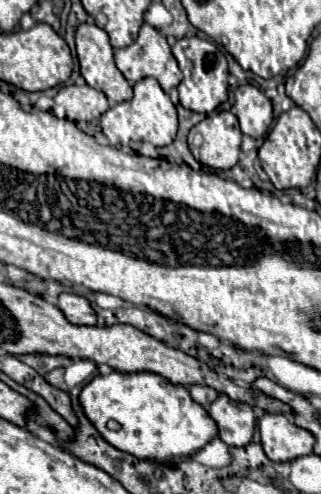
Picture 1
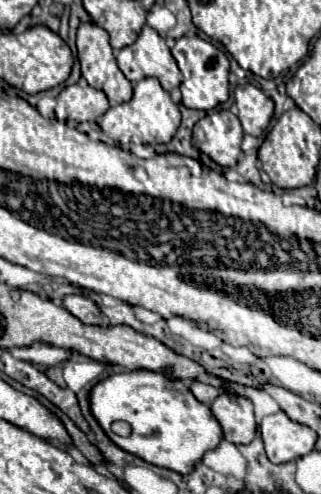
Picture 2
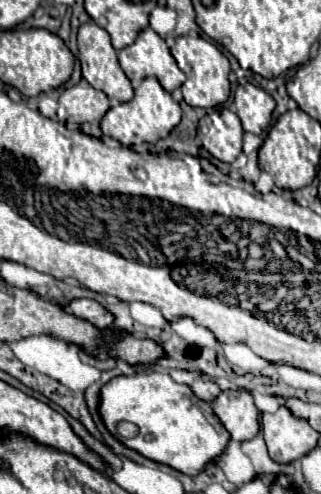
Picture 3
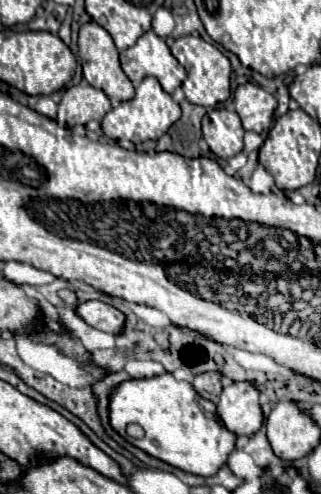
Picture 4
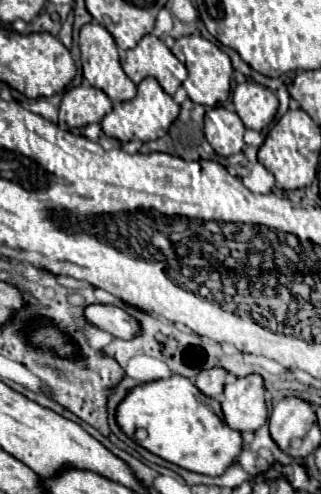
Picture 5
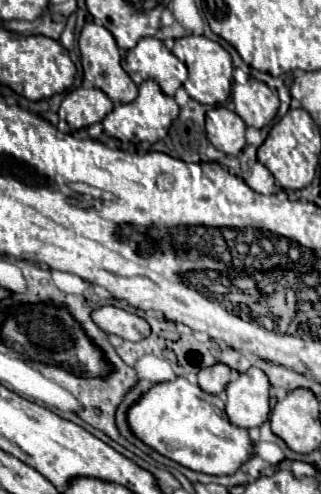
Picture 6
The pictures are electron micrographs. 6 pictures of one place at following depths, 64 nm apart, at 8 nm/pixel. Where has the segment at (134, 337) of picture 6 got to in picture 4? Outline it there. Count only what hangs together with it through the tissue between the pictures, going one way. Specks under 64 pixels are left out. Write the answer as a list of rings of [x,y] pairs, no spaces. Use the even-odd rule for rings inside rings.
[[[90,300],[90,302],[84,302],[76,308],[78,316],[82,316],[90,326],[98,328],[98,330],[104,330],[104,332],[110,332],[110,334],[120,334],[124,330],[124,314],[106,304],[106,302],[100,302],[100,300]]]

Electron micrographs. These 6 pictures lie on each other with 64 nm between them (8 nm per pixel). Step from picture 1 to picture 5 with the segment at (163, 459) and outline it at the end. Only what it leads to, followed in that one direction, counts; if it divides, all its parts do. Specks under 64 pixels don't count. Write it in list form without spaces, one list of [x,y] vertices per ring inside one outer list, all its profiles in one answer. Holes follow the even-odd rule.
[[[170,376],[150,384],[136,386],[126,400],[118,406],[116,420],[126,436],[134,434],[136,428],[148,432],[146,440],[138,442],[152,454],[174,462],[190,472],[222,476],[238,456],[242,454],[242,434],[232,430],[222,416],[220,404],[206,394],[202,394],[188,378]]]

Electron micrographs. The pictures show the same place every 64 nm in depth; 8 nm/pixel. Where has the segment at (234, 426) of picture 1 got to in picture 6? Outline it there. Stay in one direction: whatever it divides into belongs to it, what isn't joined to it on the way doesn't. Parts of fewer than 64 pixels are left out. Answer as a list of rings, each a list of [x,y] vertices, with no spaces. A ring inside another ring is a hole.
[[[248,368],[226,388],[226,414],[240,428],[262,426],[270,414],[270,382],[258,368]]]

